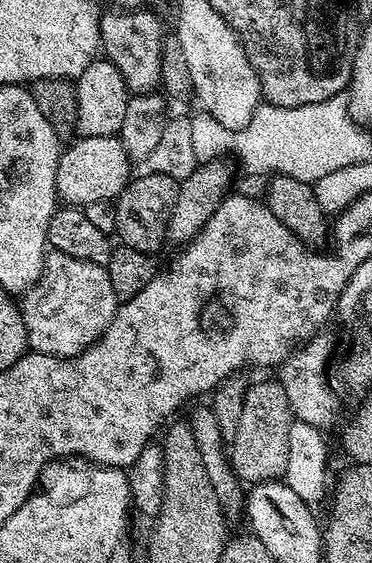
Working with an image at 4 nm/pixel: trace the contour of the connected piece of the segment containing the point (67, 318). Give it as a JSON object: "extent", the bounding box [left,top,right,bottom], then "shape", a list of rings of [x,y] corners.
{"extent":[22,250,118,358],"shape":[[[52,250],[44,259],[44,271],[40,273],[39,280],[22,298],[28,350],[33,354],[55,358],[73,358],[76,354],[89,350],[100,339],[102,332],[106,332],[110,320],[116,315],[117,305],[118,299],[105,267]]]}

